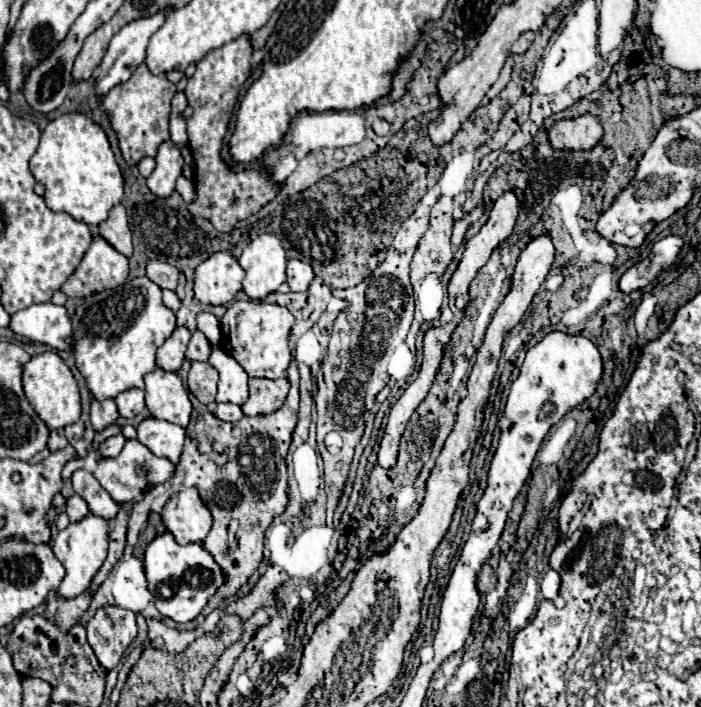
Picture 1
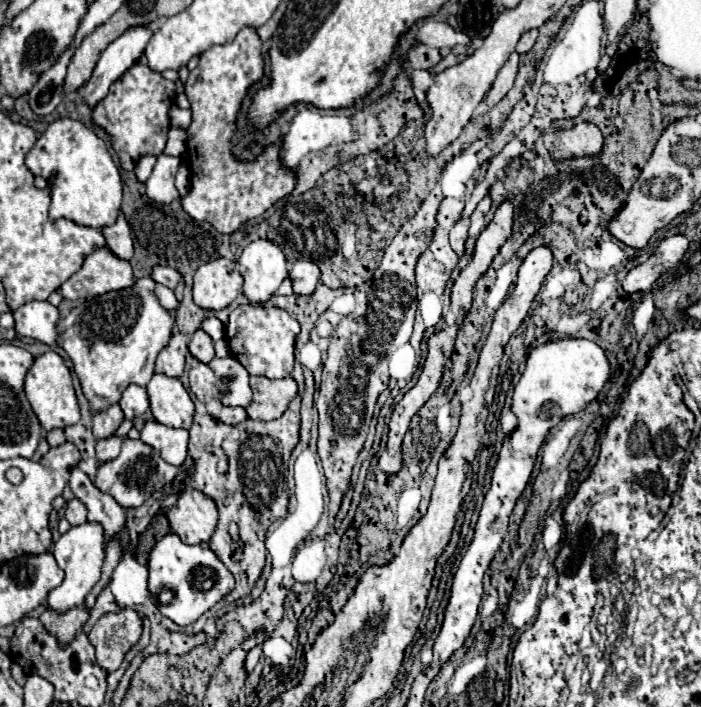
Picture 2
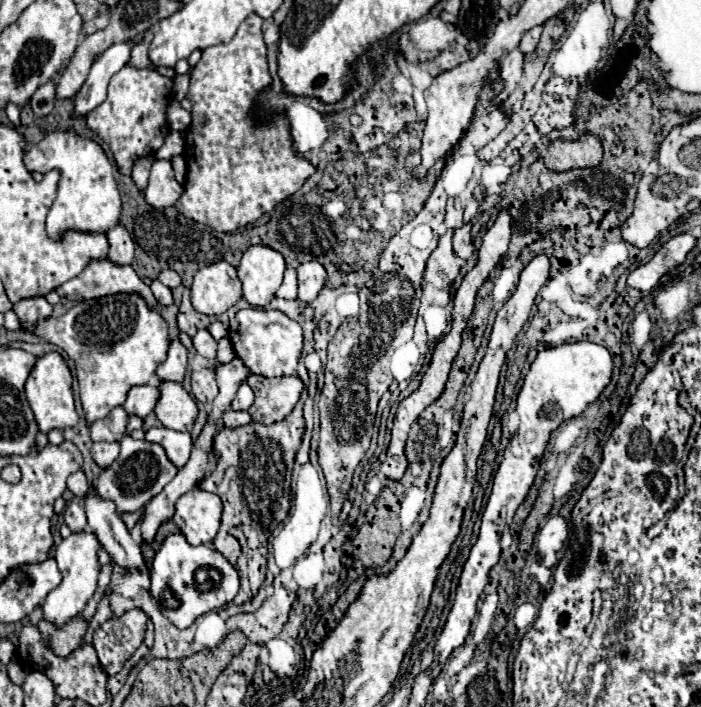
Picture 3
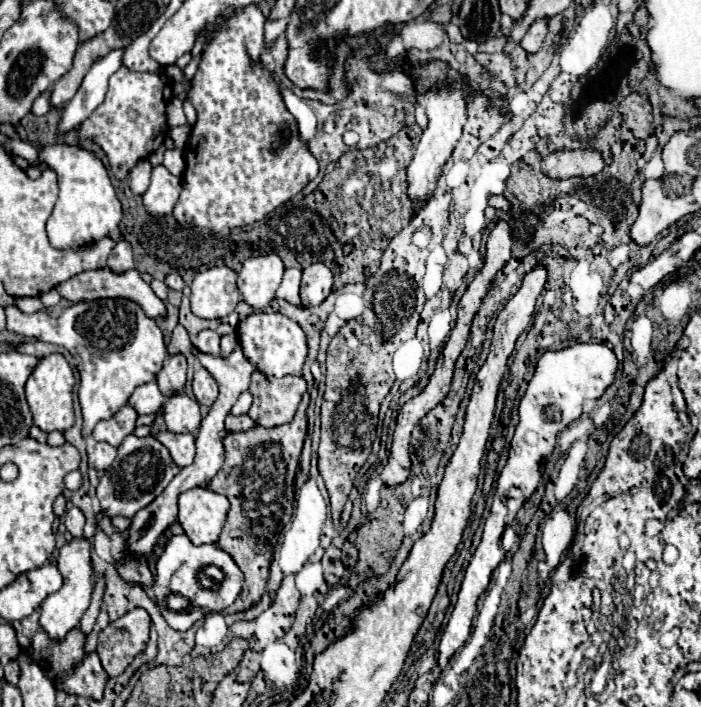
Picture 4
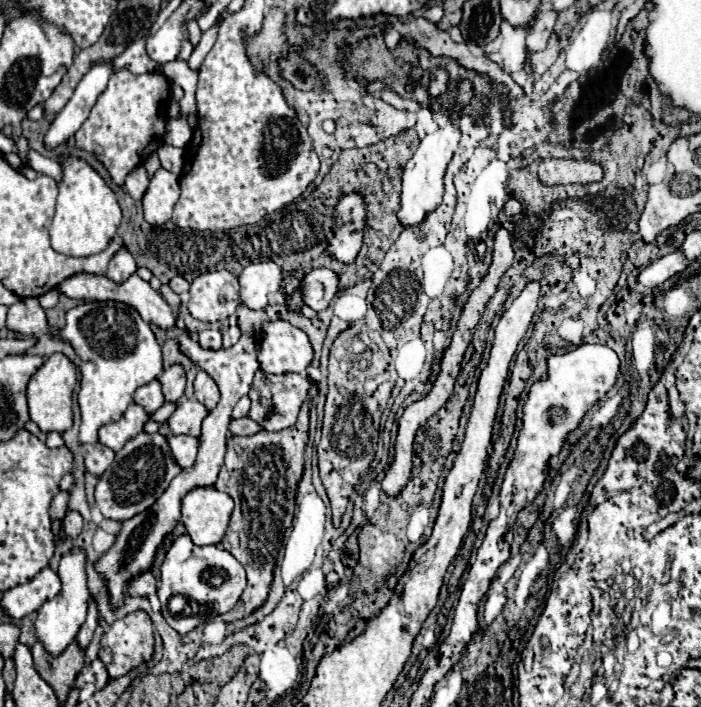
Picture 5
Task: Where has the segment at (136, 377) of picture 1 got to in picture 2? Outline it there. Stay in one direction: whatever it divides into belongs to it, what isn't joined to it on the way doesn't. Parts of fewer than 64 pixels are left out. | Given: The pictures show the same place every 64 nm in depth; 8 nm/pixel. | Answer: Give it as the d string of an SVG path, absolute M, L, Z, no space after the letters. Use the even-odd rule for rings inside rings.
M138 278L130 288L84 300L60 320L58 344L74 362L92 410L116 404L130 384L146 386L152 378L156 356L168 344L174 326L174 318L160 306L154 288L152 278Z

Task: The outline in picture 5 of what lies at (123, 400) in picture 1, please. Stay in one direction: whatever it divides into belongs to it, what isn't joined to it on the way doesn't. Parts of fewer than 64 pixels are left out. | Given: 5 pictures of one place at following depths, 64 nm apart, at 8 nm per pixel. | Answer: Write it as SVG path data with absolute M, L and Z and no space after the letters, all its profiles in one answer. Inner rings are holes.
M152 380L150 384L146 386L140 386L136 392L134 392L134 402L140 404L148 414L156 412L166 400L162 396L162 390L160 390L160 382L158 380Z

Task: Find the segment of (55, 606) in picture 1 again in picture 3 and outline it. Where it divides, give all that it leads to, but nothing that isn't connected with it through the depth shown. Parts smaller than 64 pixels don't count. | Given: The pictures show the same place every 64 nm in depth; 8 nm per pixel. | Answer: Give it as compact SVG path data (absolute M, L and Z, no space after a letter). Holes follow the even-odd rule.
M76 616L76 620L70 620L68 624L64 624L64 628L56 628L56 624L48 624L48 620L40 620L38 628L46 644L50 644L58 656L68 656L72 650L76 650L82 644L84 632L88 628L88 620Z

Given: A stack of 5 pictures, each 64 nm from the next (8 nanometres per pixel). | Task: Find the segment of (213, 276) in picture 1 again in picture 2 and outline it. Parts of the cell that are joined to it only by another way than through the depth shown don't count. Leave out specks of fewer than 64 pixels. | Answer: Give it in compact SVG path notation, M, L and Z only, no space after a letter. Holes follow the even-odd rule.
M216 258L202 264L194 274L194 302L206 310L226 308L242 294L242 276L234 260Z

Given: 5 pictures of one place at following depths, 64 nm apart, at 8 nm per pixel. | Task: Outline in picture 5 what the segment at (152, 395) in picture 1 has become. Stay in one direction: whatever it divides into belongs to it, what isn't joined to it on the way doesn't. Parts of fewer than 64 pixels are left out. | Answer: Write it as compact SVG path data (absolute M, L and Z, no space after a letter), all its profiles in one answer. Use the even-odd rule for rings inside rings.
M180 400L174 414L168 418L172 434L190 434L200 436L200 424L208 410L198 400Z

